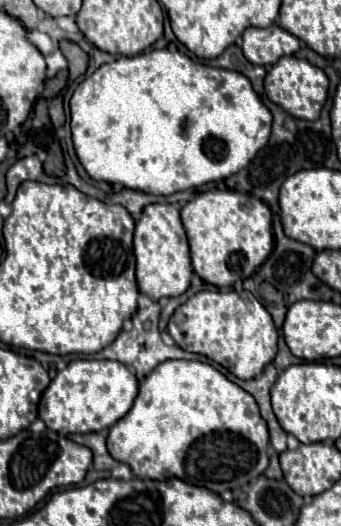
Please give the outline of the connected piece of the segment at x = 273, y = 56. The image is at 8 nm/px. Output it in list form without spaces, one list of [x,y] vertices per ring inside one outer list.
[[[279,25],[265,29],[249,27],[243,33],[243,55],[253,65],[271,67],[285,55],[295,55],[299,51],[299,39]]]

